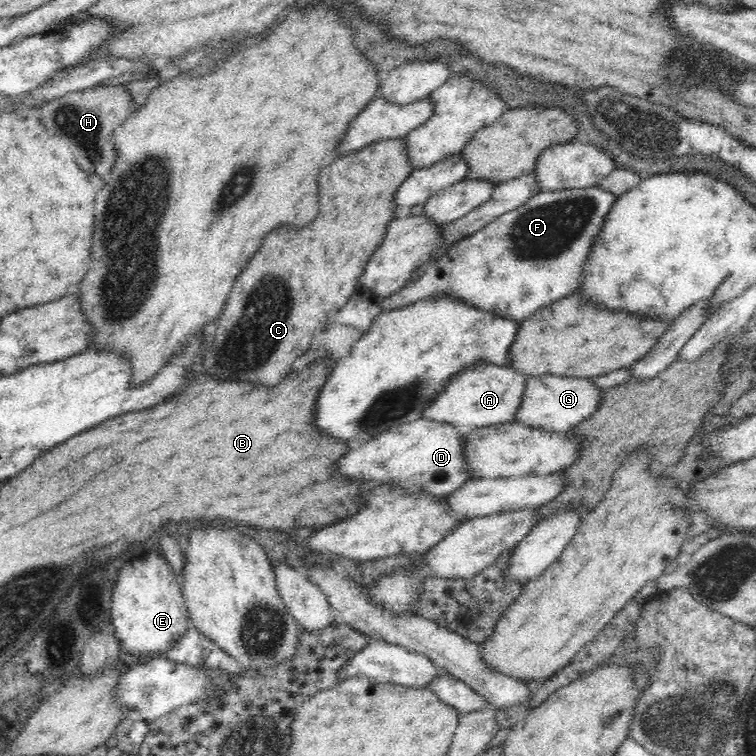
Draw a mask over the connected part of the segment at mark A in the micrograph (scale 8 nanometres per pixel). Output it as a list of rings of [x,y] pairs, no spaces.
[[[488,361],[468,365],[450,378],[435,400],[423,410],[421,418],[471,428],[513,422],[514,415],[521,407],[526,381],[525,375],[509,366],[494,365]]]

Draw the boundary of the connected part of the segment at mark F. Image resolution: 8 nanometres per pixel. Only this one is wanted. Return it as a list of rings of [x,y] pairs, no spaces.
[[[597,185],[582,189],[540,191],[540,194],[534,194],[524,205],[518,206],[518,209],[502,214],[502,217],[496,218],[482,230],[456,241],[416,280],[378,302],[382,310],[391,311],[426,298],[451,296],[502,318],[524,320],[543,306],[576,292],[580,286],[581,272],[588,264],[593,242],[600,234],[616,198],[618,196]]]

